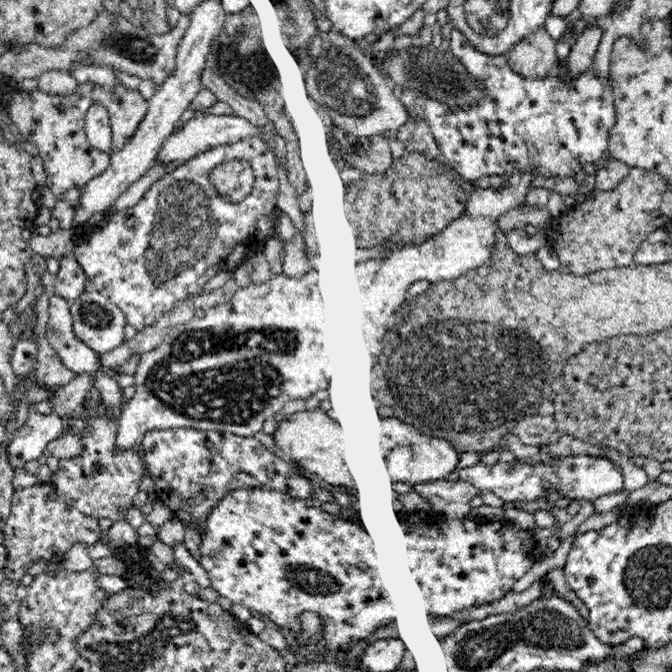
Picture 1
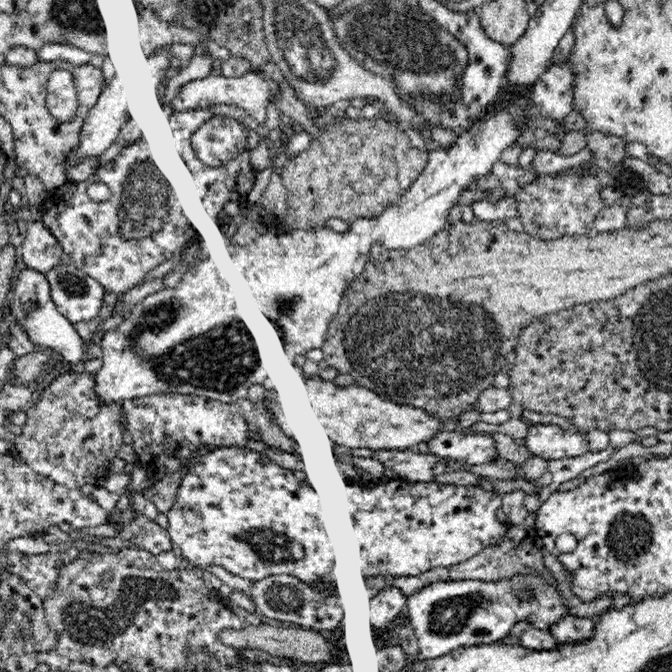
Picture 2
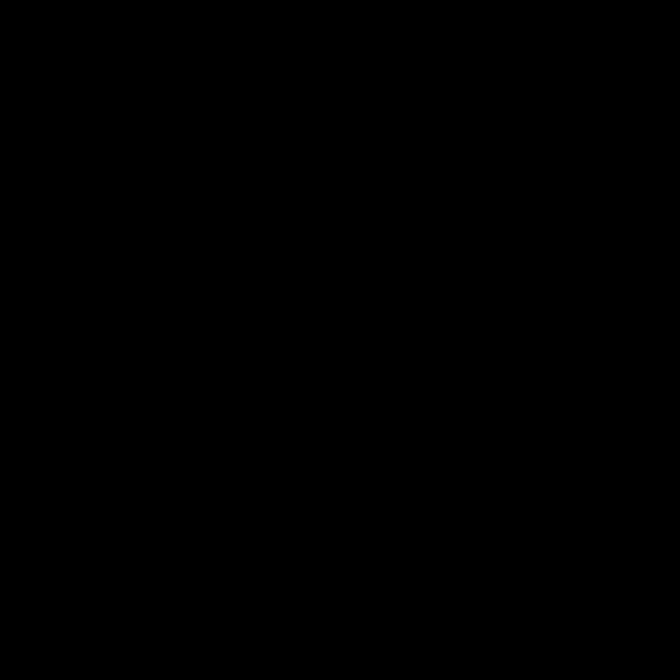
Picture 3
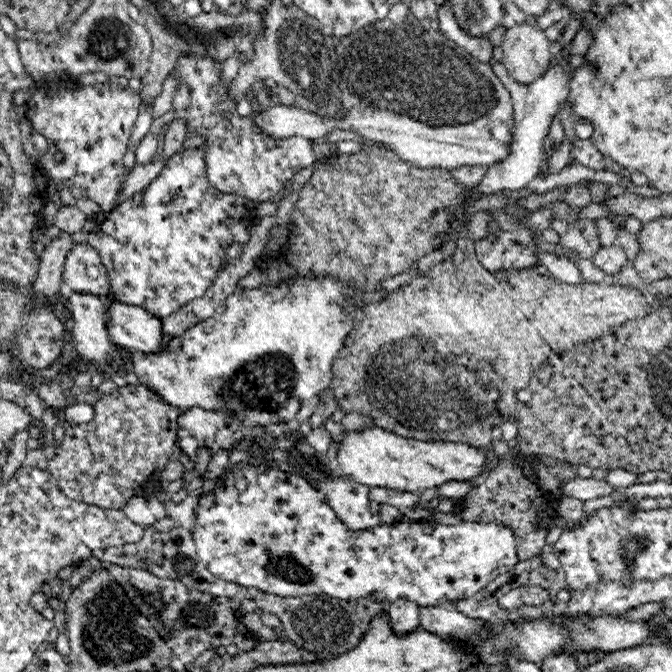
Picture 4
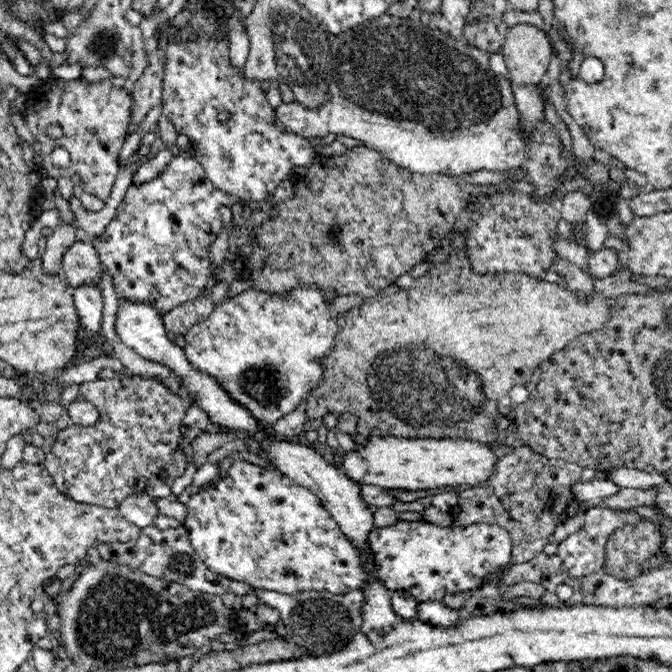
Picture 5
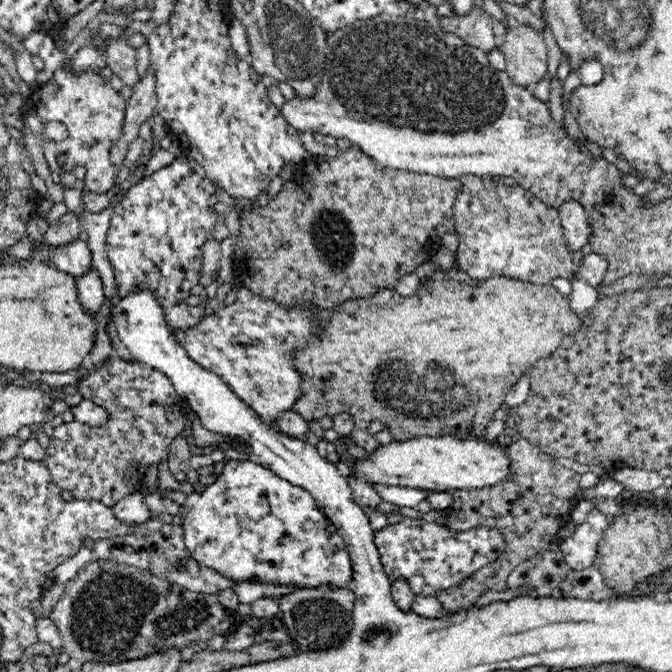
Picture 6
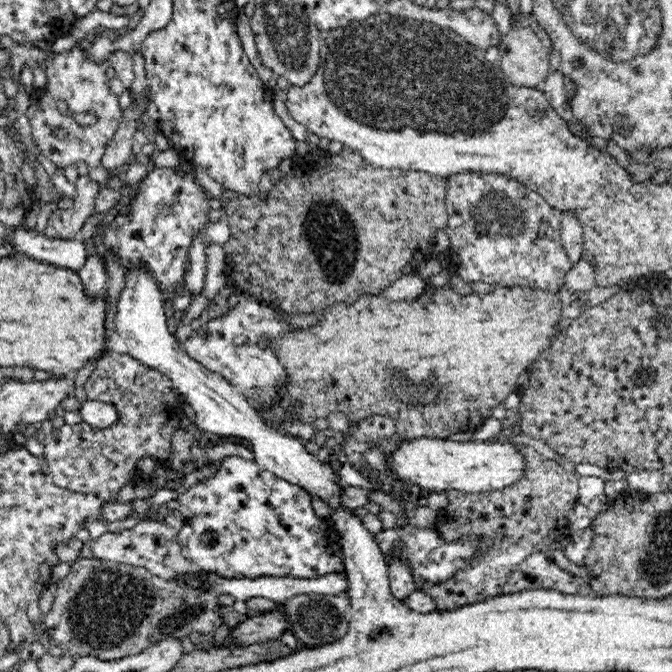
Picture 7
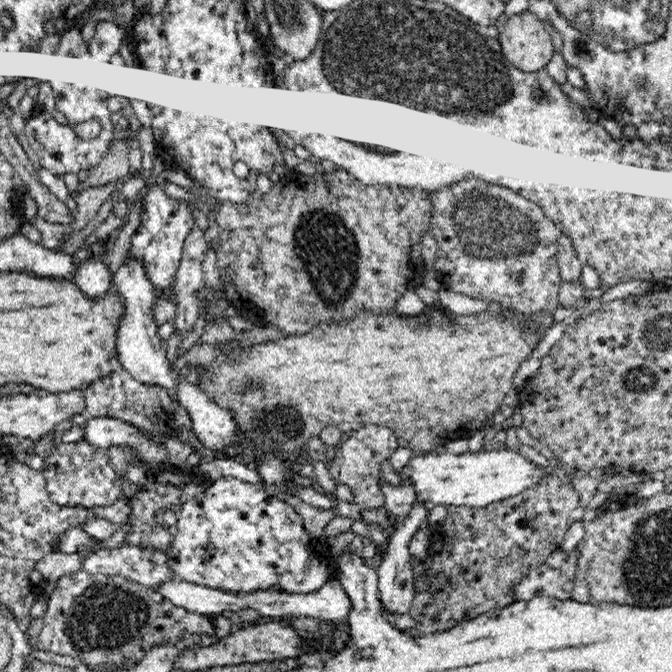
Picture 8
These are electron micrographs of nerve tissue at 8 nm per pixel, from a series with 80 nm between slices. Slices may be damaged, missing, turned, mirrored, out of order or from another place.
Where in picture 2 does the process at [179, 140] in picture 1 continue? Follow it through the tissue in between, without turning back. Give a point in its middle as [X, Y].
[254, 93]

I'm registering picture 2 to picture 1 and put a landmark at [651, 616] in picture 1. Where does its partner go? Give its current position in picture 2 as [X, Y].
[630, 578]

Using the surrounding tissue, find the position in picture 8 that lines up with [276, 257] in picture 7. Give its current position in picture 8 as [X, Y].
[274, 271]

